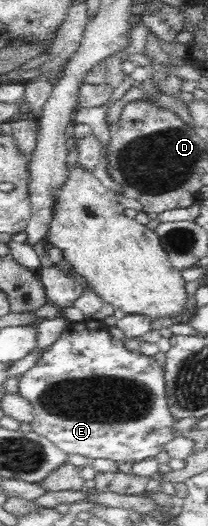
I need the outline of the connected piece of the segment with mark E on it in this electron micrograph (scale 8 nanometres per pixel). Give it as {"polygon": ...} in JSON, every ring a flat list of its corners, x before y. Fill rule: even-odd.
{"polygon":[[91,319,91,329,87,330,82,324,76,323,75,326,69,326,39,357,36,364,26,371,18,383,18,392,33,406,32,431,43,435,47,440,53,442,60,450,71,453,79,453,87,457,91,463,94,459,111,459,120,463,139,463,144,459,154,457,163,447,175,437,181,436,180,431,175,431,177,418,171,418,171,410,167,410,167,392,165,392,165,378,163,375,163,365,159,365,153,356,147,356,138,351,127,350,123,345,123,339,116,339,109,332,109,326,103,321,97,323,97,320]]}

